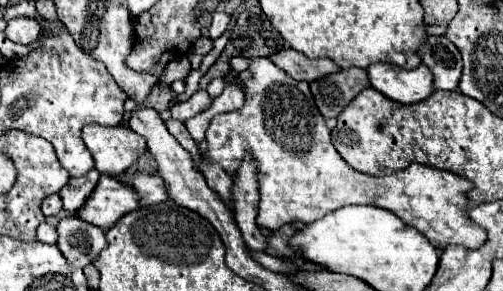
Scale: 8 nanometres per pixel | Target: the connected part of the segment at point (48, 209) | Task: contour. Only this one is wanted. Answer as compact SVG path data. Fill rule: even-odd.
M53 194L53 196L47 196L45 200L43 200L43 204L41 204L41 210L43 210L43 214L45 216L55 216L57 212L61 212L61 198L59 198L59 194Z

